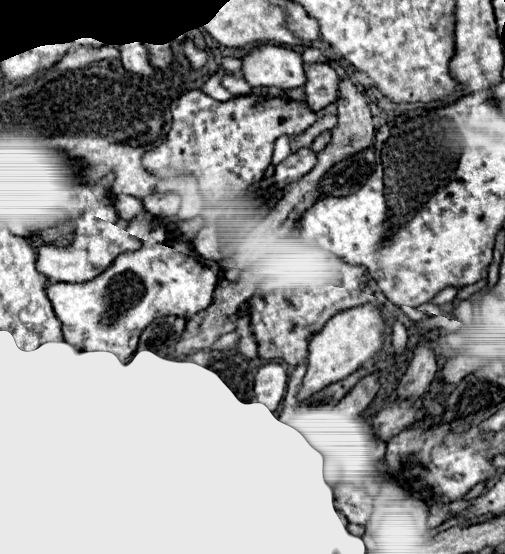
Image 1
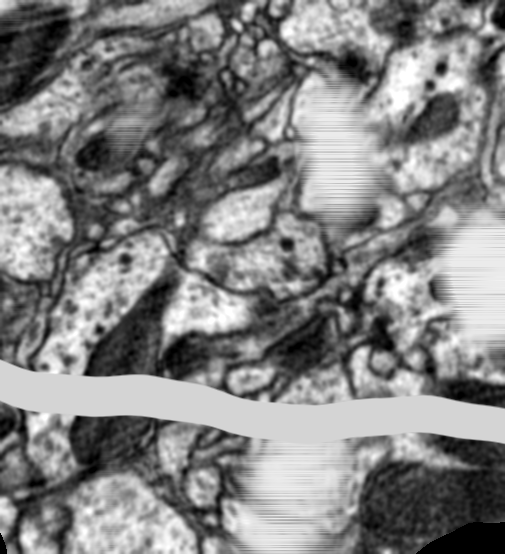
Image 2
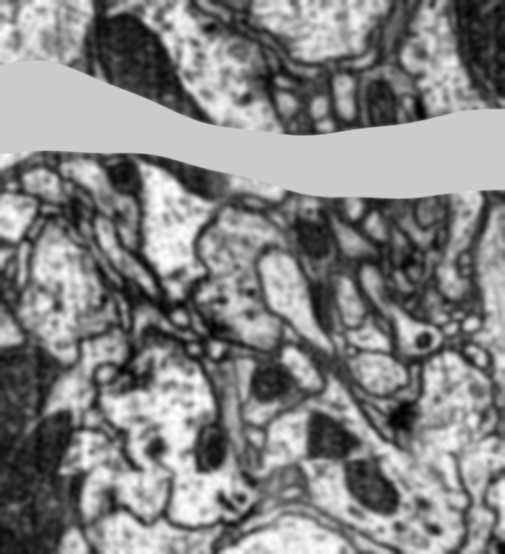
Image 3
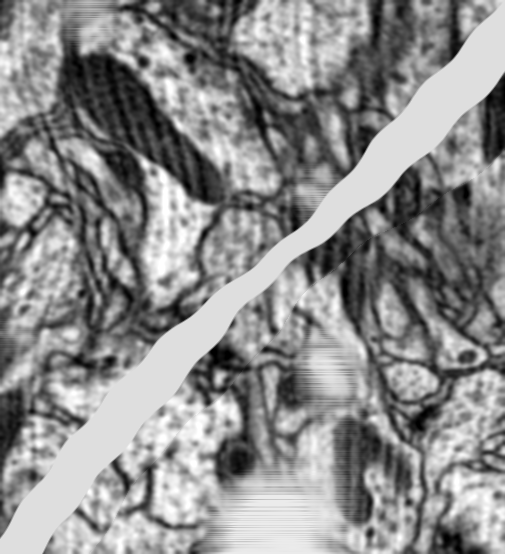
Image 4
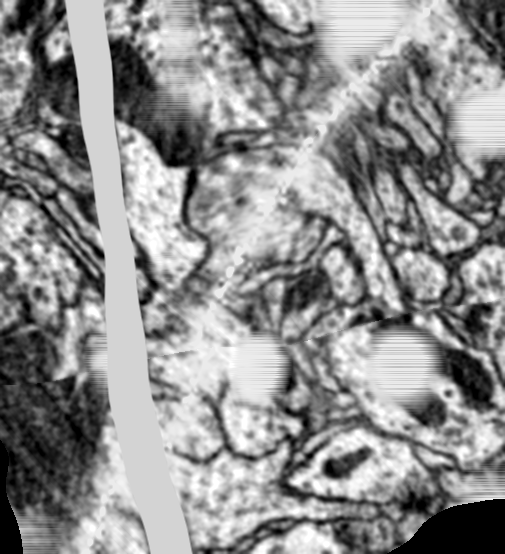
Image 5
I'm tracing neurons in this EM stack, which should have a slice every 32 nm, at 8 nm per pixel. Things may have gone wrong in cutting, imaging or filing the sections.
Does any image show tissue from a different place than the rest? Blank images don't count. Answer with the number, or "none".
none

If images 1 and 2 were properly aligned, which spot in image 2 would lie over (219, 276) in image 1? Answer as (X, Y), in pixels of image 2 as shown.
(360, 296)

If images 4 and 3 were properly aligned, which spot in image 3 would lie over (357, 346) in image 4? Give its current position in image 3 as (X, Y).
(325, 342)

